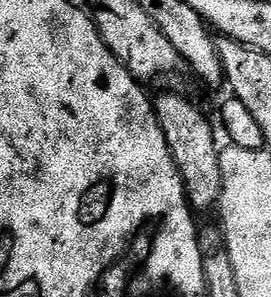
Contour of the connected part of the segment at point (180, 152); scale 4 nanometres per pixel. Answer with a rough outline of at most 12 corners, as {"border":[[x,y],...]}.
{"border":[[180,94],[155,95],[188,205],[215,211],[221,147]]}

